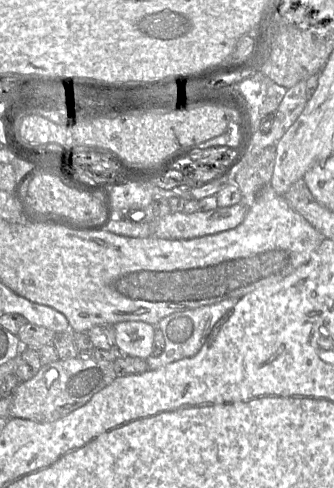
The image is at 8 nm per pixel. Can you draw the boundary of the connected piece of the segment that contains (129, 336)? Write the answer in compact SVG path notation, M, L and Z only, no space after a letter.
M123 321L114 324L115 345L123 355L146 359L152 354L154 325L144 321Z

